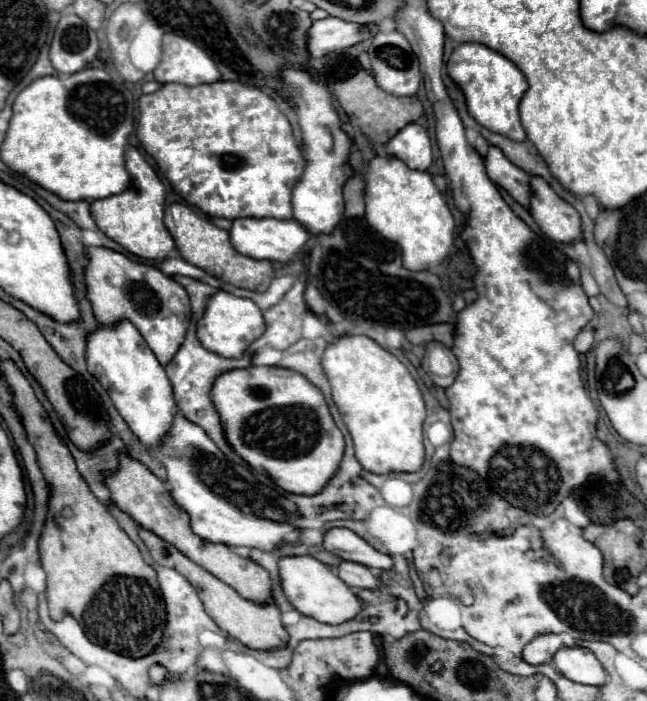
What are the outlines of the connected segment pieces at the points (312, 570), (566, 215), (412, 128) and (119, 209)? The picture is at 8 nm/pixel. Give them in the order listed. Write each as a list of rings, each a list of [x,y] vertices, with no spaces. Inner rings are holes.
[[[296,556],[296,558],[282,558],[280,560],[280,576],[282,588],[288,600],[296,606],[298,612],[310,616],[318,622],[326,624],[342,624],[350,618],[356,618],[362,612],[362,600],[348,588],[330,566],[318,562],[310,556]]]
[[[534,176],[532,178],[532,200],[530,214],[540,226],[540,230],[552,238],[554,242],[572,244],[582,240],[582,220],[578,210],[564,202],[546,180]]]
[[[416,122],[404,126],[386,144],[386,156],[402,160],[412,170],[428,170],[432,164],[432,144],[426,128]]]
[[[128,148],[126,152],[126,170],[132,176],[132,184],[126,192],[108,196],[102,200],[94,200],[90,204],[92,218],[96,220],[98,228],[118,242],[126,252],[144,258],[162,262],[174,250],[174,240],[170,232],[164,228],[162,214],[164,214],[164,184],[154,172],[154,168],[144,160],[144,156],[136,148]]]

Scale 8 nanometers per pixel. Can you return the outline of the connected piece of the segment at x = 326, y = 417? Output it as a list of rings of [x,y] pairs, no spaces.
[[[250,366],[244,370],[230,370],[216,378],[212,388],[212,402],[222,418],[222,428],[228,444],[254,470],[266,470],[274,482],[292,494],[318,494],[336,476],[344,456],[344,436],[332,420],[324,394],[302,378],[302,374],[286,368]]]

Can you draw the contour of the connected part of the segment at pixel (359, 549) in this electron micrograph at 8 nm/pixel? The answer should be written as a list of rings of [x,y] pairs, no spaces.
[[[332,528],[324,536],[324,548],[332,554],[338,554],[342,560],[358,562],[368,568],[378,568],[378,570],[392,570],[394,560],[388,554],[378,552],[372,548],[366,540],[356,536],[348,528]]]

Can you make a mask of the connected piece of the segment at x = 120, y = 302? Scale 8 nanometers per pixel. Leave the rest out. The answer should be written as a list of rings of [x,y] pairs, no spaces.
[[[86,248],[86,252],[90,262],[84,276],[96,320],[102,326],[112,326],[122,320],[130,320],[140,330],[162,366],[168,366],[168,362],[172,362],[174,354],[184,342],[192,316],[186,290],[172,278],[164,276],[158,268],[134,262],[114,250]]]

